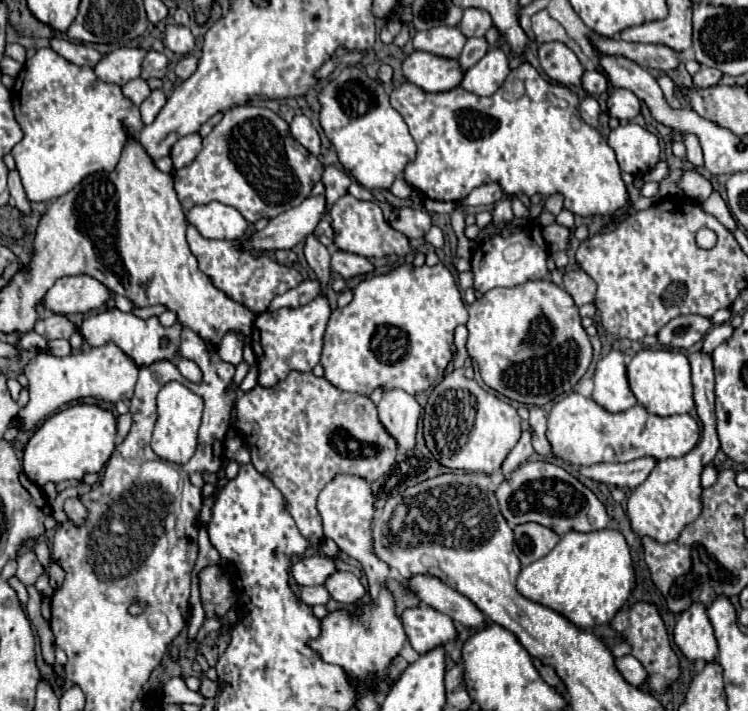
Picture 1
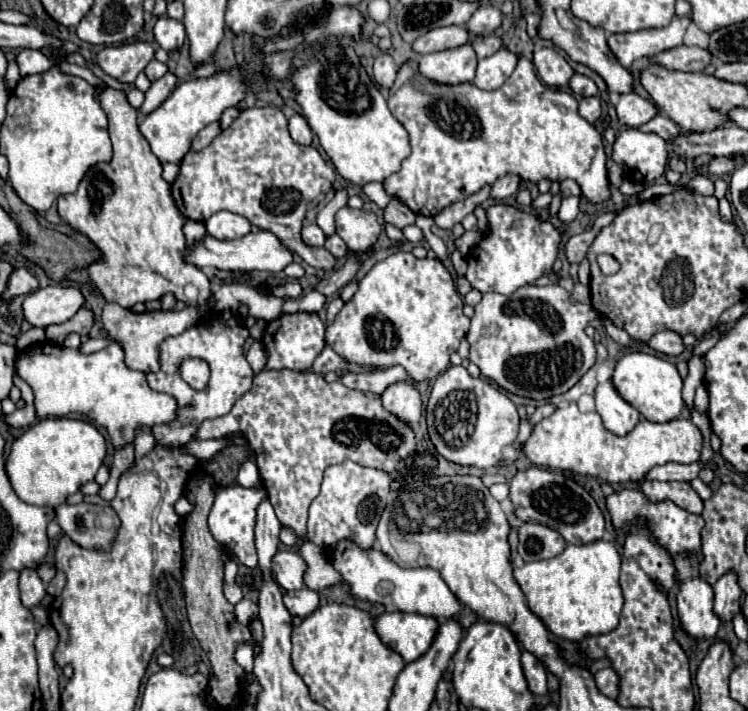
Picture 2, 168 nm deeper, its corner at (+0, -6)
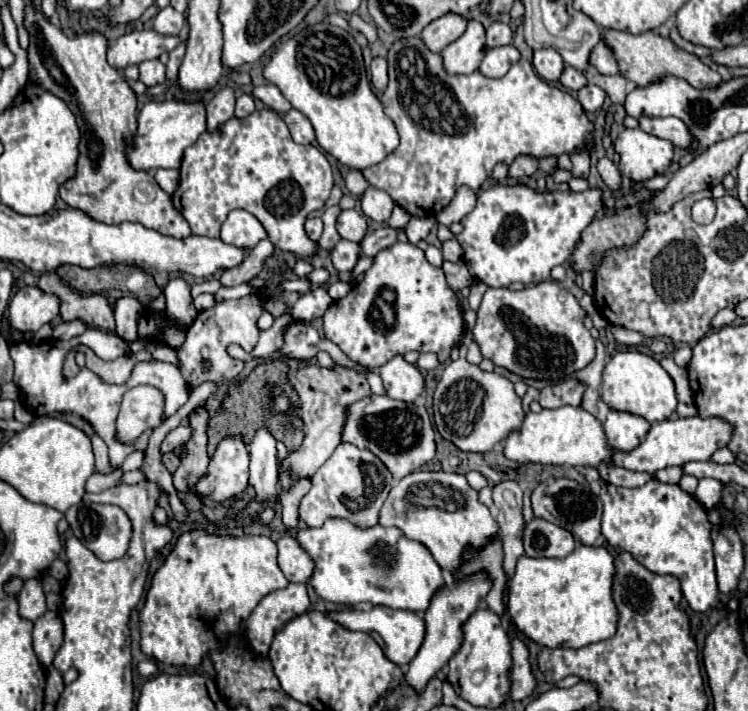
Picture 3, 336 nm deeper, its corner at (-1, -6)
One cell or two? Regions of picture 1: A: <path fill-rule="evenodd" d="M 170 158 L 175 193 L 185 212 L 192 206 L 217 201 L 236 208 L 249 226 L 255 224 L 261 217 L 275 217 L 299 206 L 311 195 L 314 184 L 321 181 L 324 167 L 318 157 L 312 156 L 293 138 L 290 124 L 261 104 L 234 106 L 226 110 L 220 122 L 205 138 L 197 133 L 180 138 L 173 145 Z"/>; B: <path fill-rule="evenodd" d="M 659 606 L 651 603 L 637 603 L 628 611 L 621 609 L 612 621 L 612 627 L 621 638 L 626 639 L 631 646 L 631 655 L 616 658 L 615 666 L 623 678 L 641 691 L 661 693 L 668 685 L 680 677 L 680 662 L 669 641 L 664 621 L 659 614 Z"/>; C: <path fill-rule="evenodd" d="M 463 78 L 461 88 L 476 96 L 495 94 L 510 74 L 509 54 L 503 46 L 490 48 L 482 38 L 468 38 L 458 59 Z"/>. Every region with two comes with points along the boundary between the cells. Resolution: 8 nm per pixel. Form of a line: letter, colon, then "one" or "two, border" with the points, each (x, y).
A: two, border (202, 138), (201, 147), (192, 162), (172, 173)
B: two, border (631, 655), (634, 655), (642, 663), (647, 673), (647, 677), (640, 687)
C: two, border (490, 48), (477, 61), (464, 73)

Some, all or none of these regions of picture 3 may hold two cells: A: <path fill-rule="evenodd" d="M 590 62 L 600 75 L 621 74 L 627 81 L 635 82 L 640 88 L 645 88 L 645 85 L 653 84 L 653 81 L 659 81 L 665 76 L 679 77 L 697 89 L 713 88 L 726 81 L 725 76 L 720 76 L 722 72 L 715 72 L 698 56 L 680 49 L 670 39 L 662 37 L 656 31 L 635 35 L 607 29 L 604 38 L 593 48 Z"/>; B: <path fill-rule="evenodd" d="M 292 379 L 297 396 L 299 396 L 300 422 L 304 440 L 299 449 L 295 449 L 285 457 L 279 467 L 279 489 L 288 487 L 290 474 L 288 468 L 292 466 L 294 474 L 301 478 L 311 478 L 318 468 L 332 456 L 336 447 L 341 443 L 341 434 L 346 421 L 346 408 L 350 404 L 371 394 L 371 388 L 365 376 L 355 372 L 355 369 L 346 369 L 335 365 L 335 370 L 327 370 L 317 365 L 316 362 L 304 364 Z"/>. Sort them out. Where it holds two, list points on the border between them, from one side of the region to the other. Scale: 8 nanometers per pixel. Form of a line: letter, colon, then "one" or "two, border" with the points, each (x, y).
A: two, border (604, 38), (605, 43), (613, 52), (621, 73)
B: one

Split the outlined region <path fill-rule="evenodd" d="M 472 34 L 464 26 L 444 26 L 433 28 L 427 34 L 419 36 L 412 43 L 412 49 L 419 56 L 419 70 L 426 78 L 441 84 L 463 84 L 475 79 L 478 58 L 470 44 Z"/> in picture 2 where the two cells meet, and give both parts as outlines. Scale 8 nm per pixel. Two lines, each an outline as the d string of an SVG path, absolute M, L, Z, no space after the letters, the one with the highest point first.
M444 26L433 28L427 34L419 36L412 43L412 49L420 56L424 54L432 54L432 52L440 52L441 50L450 50L463 46L470 42L472 34L466 30L464 26Z
M470 42L418 57L419 70L426 78L441 84L463 84L475 79L478 58Z

